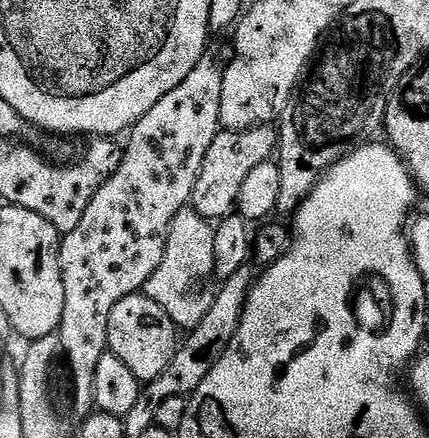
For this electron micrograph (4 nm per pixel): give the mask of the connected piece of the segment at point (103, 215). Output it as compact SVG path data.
M204 56L193 72L189 72L189 76L185 76L185 80L173 88L173 92L169 92L169 96L161 96L161 100L157 100L157 104L153 104L153 108L141 116L137 125L131 127L126 135L127 146L125 142L111 178L105 180L97 196L89 200L89 208L85 208L85 216L81 216L77 228L62 235L59 243L59 267L65 284L65 312L57 333L62 357L67 357L71 382L75 385L76 419L85 419L96 409L93 376L101 356L108 353L109 312L113 312L113 304L125 300L125 296L140 293L146 287L149 276L157 272L157 264L161 264L161 256L165 256L169 228L177 212L190 203L193 184L197 182L197 172L201 172L205 152L209 152L209 144L213 144L219 135L224 67L211 57Z

